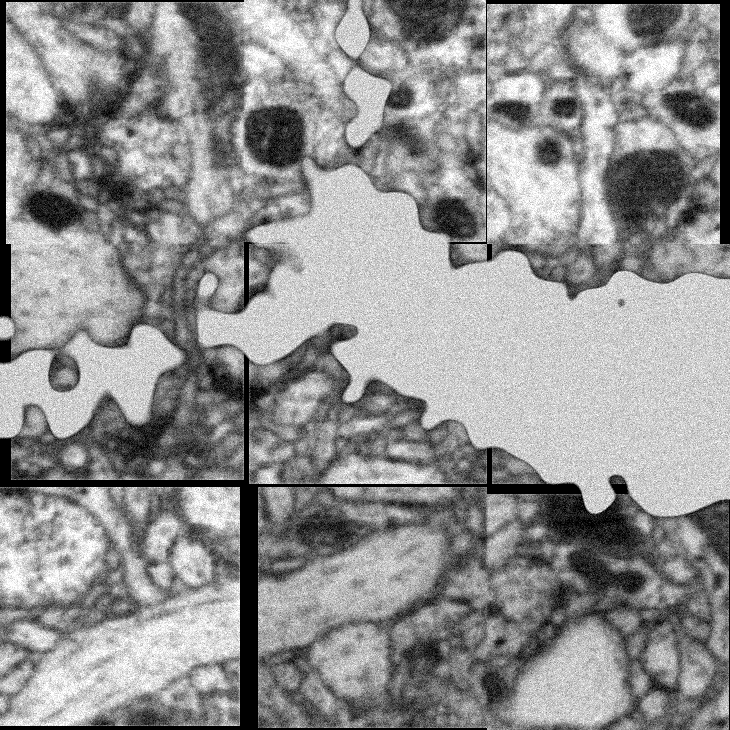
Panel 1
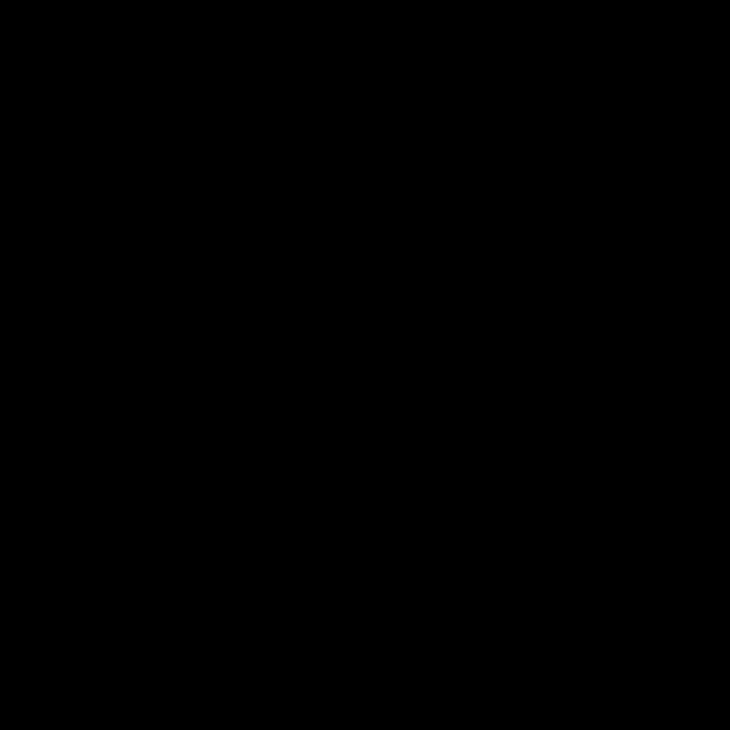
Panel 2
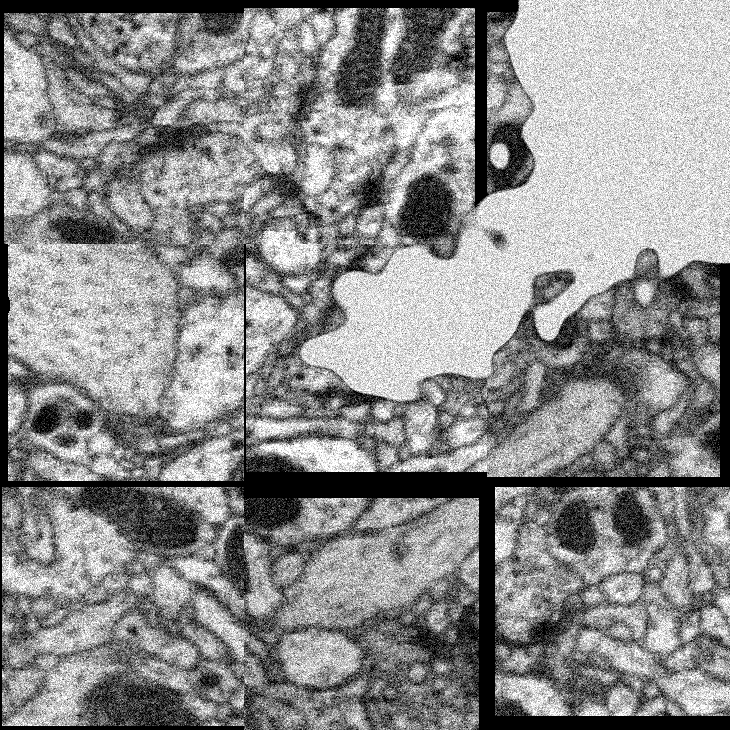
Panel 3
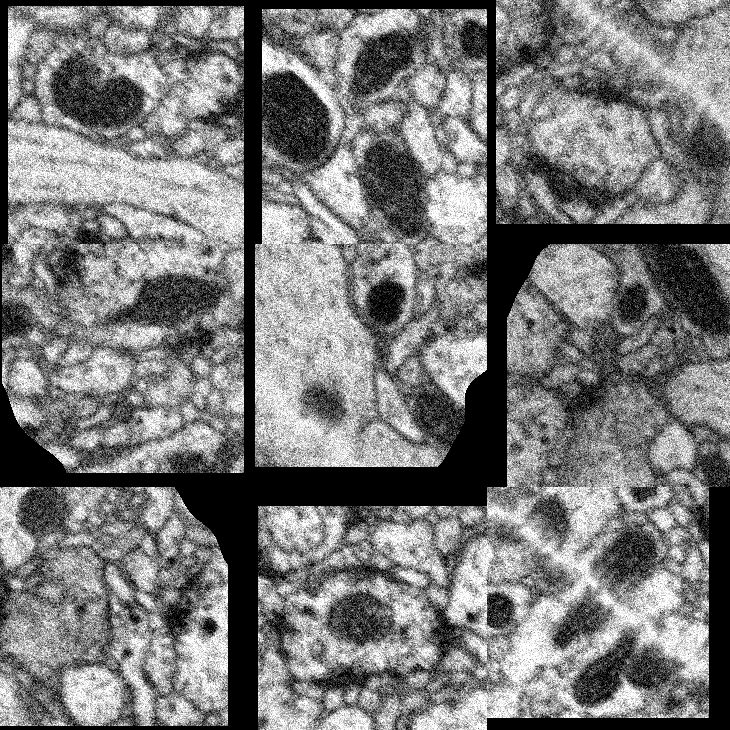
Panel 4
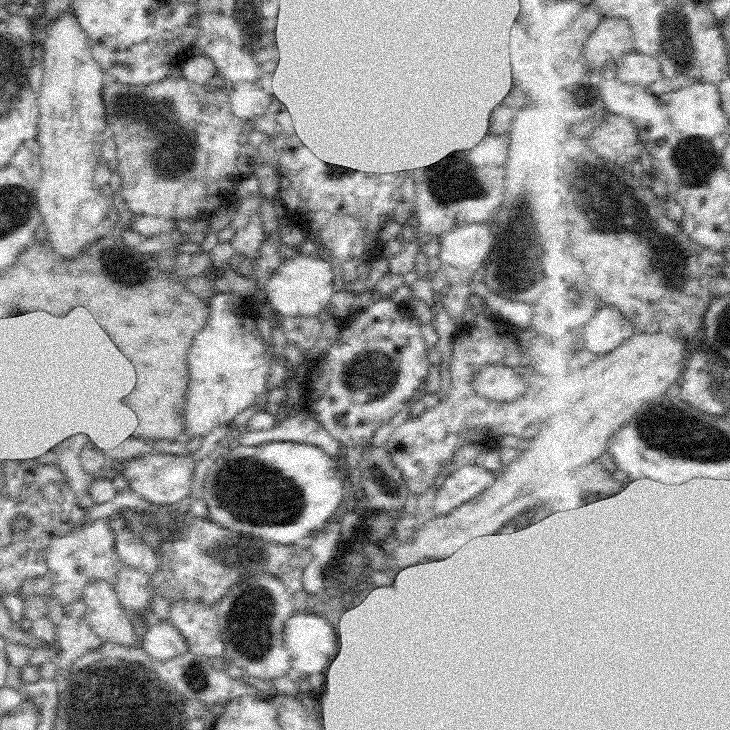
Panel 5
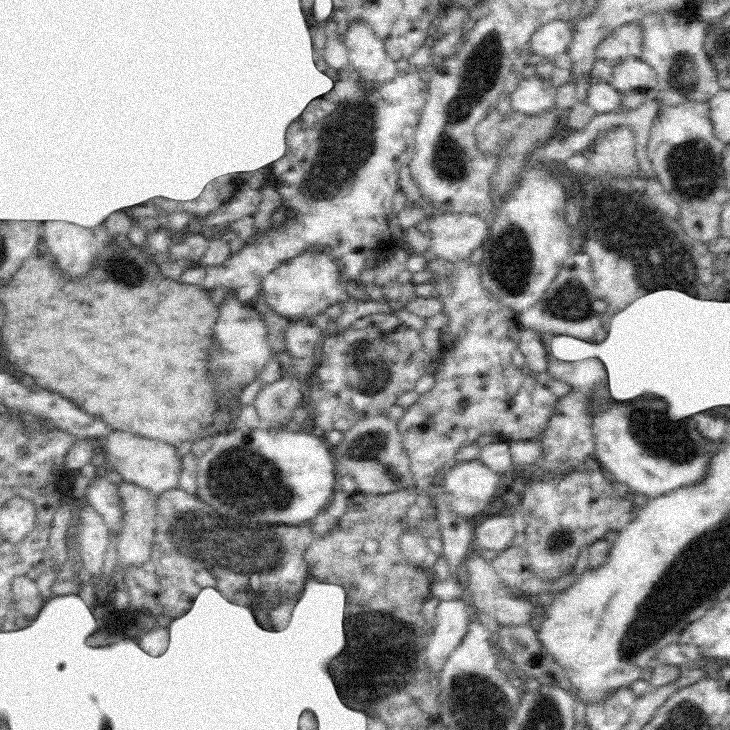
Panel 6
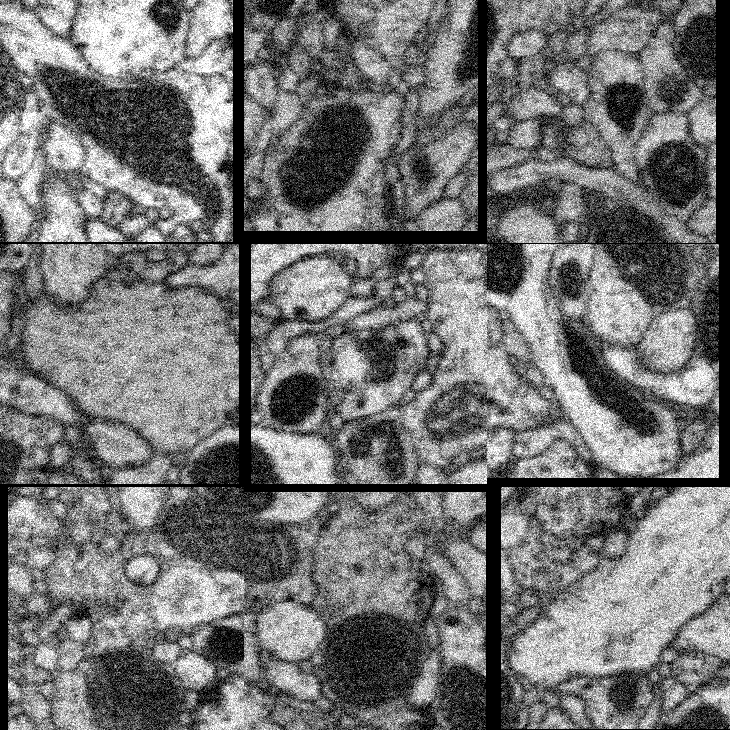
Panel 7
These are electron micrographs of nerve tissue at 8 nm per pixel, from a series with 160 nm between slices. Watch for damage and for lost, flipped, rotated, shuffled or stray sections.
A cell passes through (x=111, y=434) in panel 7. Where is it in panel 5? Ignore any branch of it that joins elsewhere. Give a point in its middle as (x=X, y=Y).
(x=160, y=479)

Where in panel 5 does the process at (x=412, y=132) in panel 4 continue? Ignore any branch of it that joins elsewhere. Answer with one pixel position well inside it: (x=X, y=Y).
(x=133, y=554)

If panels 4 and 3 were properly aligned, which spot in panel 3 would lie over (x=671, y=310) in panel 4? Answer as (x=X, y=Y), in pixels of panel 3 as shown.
(x=701, y=407)

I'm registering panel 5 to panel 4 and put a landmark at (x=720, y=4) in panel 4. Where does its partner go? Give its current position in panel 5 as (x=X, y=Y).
(x=180, y=354)

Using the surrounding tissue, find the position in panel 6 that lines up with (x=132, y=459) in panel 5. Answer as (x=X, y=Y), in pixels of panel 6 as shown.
(x=131, y=451)

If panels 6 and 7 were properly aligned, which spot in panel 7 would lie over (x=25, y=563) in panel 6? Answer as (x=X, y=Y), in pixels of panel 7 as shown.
(x=32, y=562)

